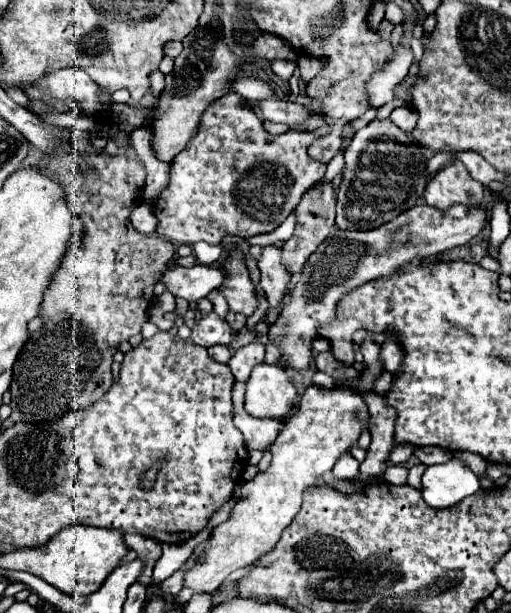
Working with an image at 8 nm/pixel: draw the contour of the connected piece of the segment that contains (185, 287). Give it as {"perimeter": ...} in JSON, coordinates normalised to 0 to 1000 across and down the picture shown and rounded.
{"perimeter":[[[384,429],[380,436],[329,436],[321,445],[313,445],[313,462],[341,481],[356,485],[368,494],[384,494],[387,488],[403,485],[411,475],[427,471],[438,455],[438,445],[431,436],[403,436]]]}

